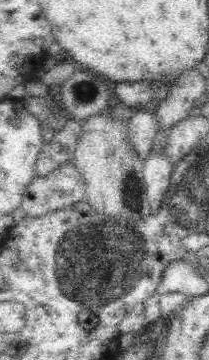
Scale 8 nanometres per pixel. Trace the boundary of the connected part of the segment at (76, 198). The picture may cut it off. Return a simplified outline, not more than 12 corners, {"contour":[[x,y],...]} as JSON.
{"contour":[[60,165],[27,186],[38,217],[85,200],[80,170]]}

